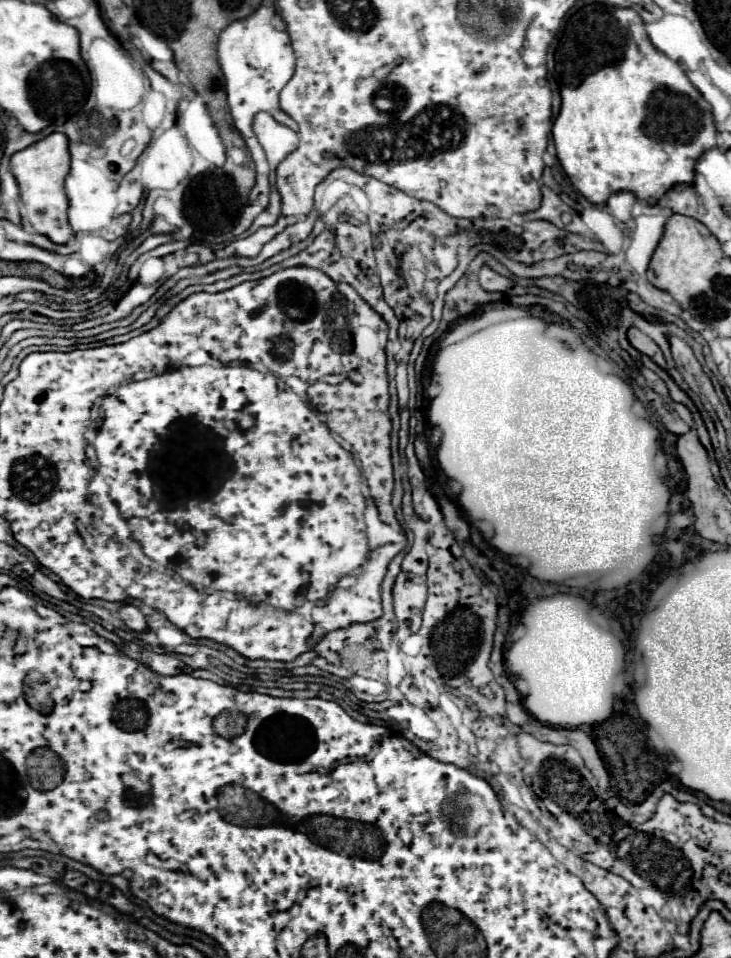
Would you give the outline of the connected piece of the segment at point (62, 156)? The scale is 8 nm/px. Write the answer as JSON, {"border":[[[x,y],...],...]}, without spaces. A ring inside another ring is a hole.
{"border":[[[51,133],[39,143],[17,151],[11,157],[11,171],[19,183],[21,201],[27,209],[29,223],[37,233],[49,237],[53,243],[67,243],[73,237],[67,223],[67,195],[63,189],[65,175],[69,173],[69,139],[63,133]]]}

